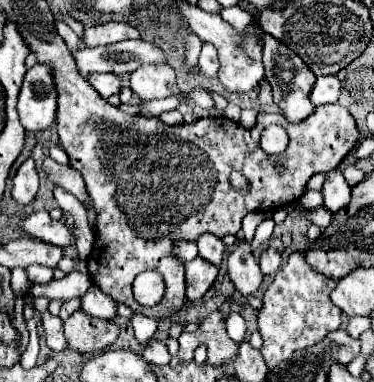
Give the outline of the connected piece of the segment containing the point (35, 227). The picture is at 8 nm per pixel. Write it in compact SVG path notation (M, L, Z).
M44 210L26 216L20 222L20 230L36 240L42 240L46 244L54 244L60 248L68 246L70 242L70 230L62 222L54 222L50 214Z

